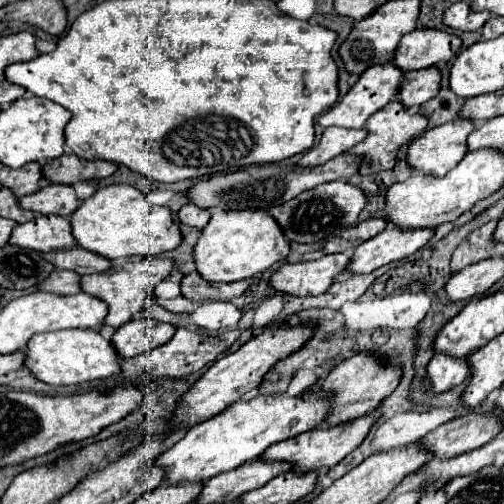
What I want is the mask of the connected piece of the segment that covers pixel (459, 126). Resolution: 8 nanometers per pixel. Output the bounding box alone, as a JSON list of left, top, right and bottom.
[408,119,476,175]

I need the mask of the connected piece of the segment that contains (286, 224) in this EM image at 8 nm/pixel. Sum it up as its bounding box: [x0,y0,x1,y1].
[270,181,368,243]

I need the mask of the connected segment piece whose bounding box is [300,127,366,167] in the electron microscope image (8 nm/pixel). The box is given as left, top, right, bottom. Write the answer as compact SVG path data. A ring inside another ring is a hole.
M328 127L322 133L322 139L316 149L310 149L302 159L302 167L314 167L330 161L332 157L350 151L366 137L366 129L346 129L346 127Z

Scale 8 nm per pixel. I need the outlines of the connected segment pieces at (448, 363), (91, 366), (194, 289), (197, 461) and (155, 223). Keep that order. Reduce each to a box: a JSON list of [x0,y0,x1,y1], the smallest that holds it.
[[426,355,468,393],[26,329,120,385],[180,271,258,301],[158,395,328,483],[70,183,182,259]]

